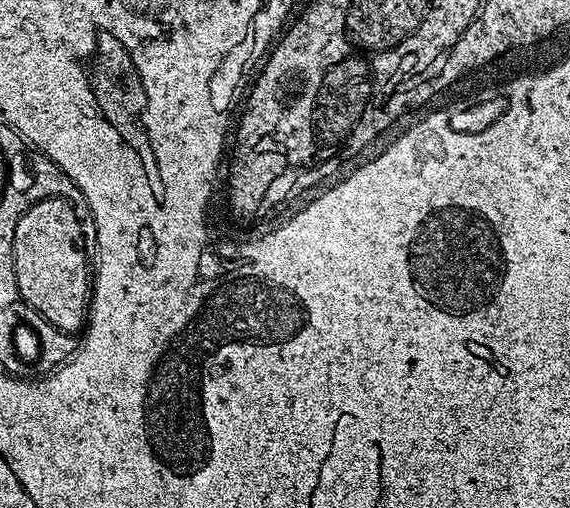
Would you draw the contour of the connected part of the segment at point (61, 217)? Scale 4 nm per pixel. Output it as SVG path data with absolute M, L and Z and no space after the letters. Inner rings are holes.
M68 198L35 207L19 225L14 241L14 270L22 300L41 319L69 334L83 329L90 296L90 270L82 250L84 232L74 204Z

